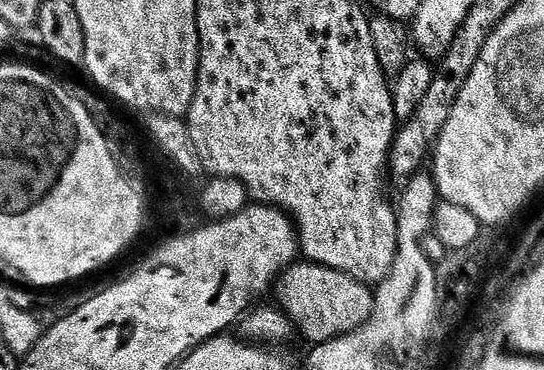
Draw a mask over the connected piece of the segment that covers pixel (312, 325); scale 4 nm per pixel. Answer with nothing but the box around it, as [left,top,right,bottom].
[276,263,375,342]

